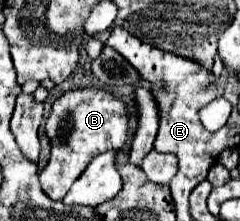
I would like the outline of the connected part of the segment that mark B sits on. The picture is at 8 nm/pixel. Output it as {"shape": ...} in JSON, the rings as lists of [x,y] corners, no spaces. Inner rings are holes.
{"shape":[[[87,87],[67,91],[53,103],[53,111],[45,123],[45,133],[51,139],[51,159],[39,173],[39,183],[49,199],[61,201],[93,157],[123,147],[127,139],[127,109],[121,99],[103,89]]]}

